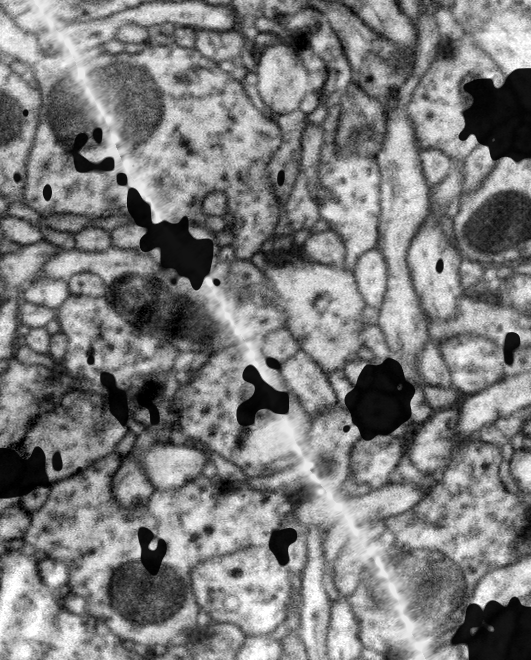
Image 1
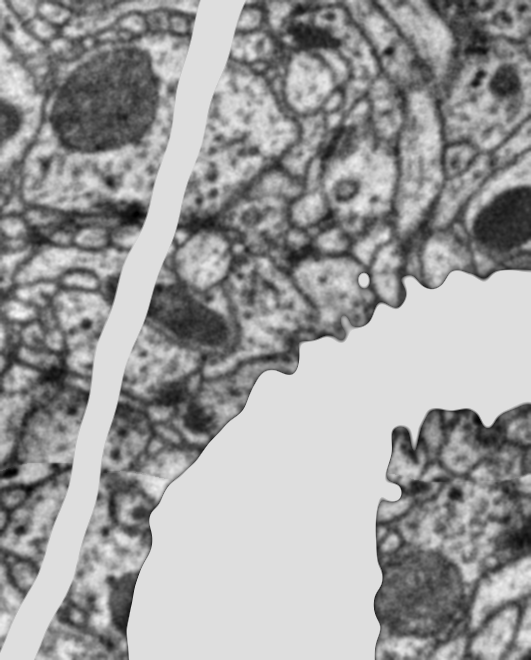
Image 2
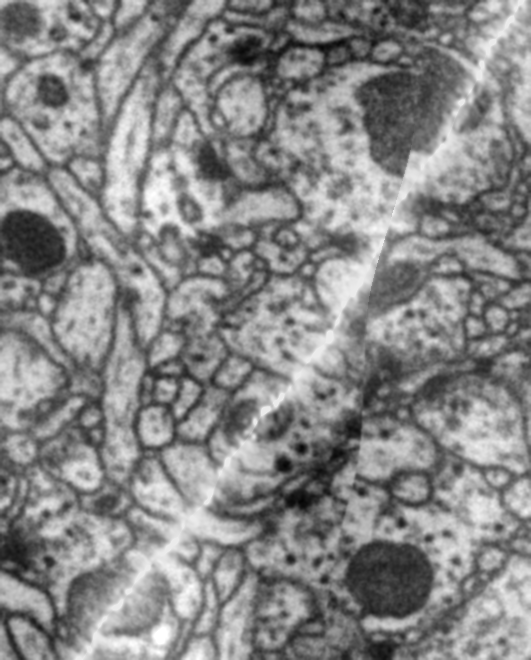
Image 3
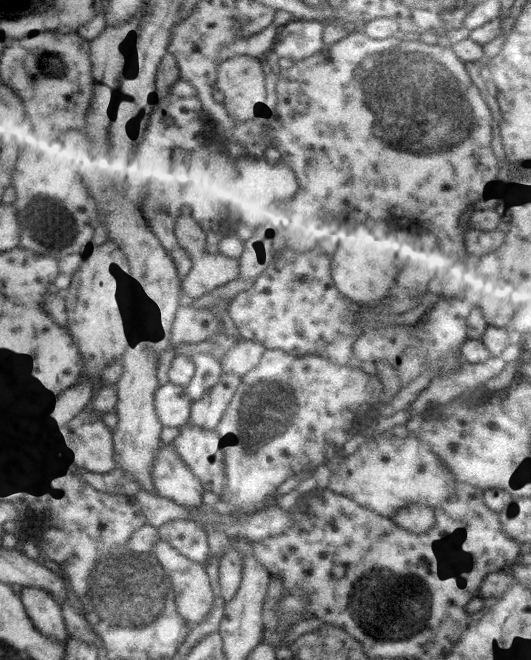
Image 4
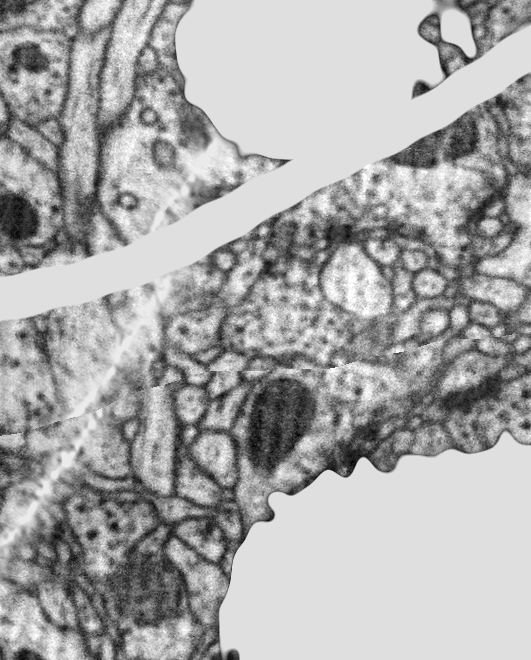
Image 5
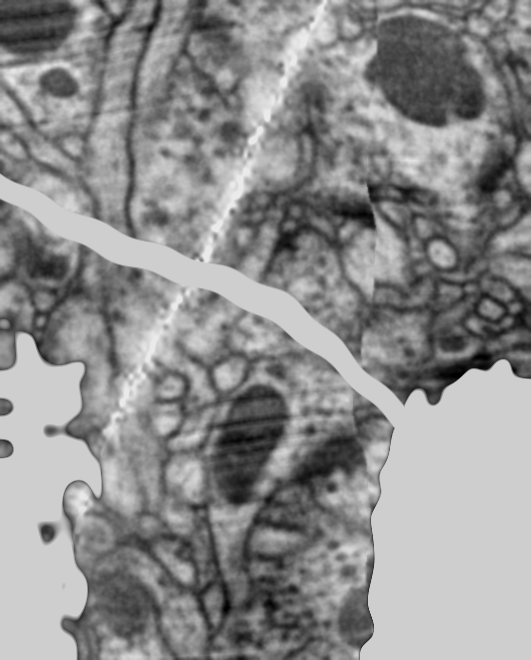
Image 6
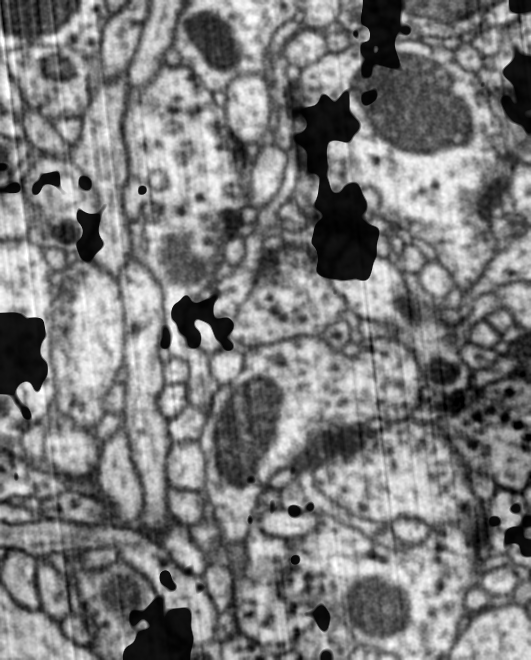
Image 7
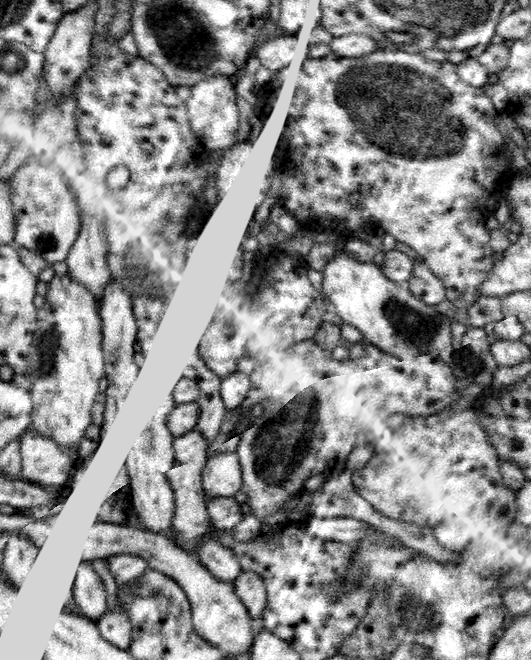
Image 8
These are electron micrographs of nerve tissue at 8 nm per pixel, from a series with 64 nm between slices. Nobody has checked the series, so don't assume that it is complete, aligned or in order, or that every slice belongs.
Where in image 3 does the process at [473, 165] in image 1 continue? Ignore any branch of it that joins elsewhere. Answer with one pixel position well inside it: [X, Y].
[6, 130]

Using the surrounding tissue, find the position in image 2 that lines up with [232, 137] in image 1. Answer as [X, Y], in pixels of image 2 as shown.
[253, 135]

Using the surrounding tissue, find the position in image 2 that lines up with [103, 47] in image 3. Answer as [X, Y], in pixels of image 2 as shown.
[455, 33]

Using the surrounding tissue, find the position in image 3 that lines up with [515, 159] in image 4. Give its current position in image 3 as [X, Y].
[530, 139]

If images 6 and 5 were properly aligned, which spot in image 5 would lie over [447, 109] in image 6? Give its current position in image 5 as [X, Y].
[436, 150]

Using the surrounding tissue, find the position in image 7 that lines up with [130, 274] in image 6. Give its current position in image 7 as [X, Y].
[140, 240]

